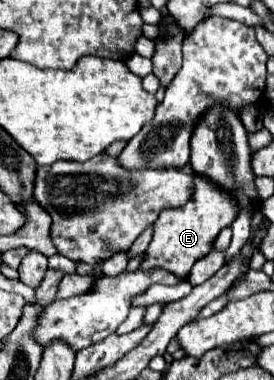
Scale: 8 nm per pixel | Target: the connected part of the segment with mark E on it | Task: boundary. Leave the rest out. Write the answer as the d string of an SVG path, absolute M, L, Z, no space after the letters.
M198 175L194 177L194 185L196 185L196 191L190 203L178 209L162 211L162 215L158 215L158 219L154 221L152 241L140 263L142 271L164 269L176 275L178 279L186 279L192 265L212 251L210 243L214 243L216 235L224 227L230 227L232 221L236 219L238 207L234 207L234 203L230 203L226 195L220 195L218 187L210 187L210 183L206 183L206 179L198 179Z

